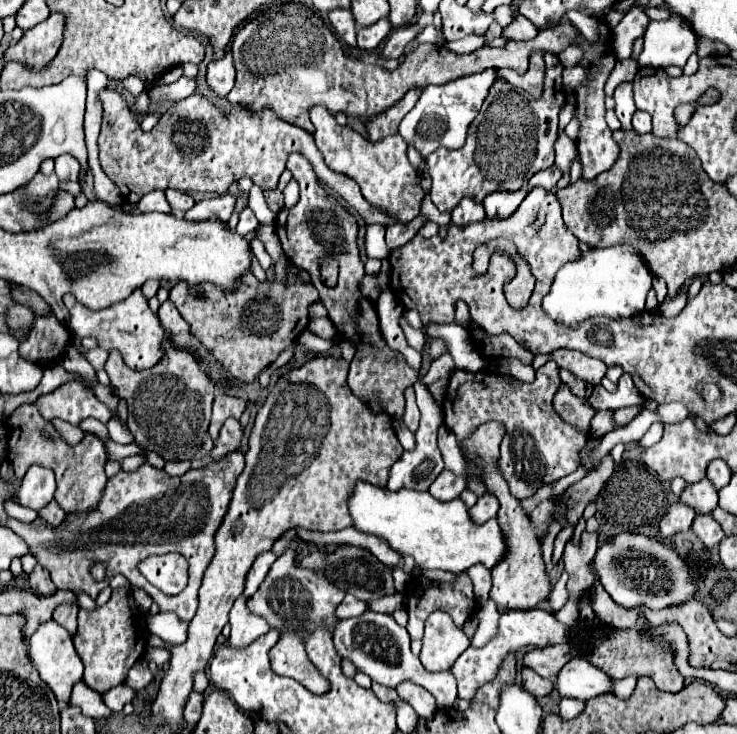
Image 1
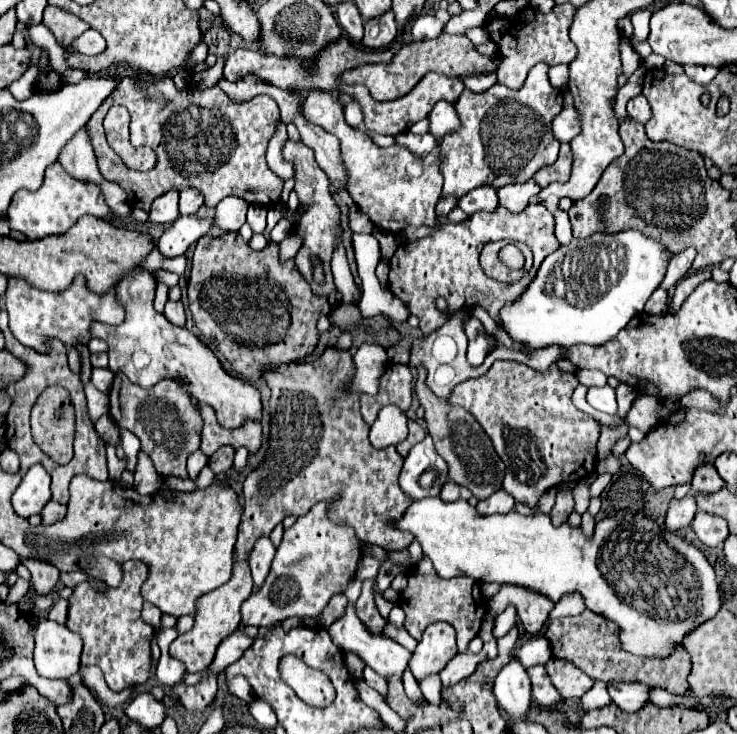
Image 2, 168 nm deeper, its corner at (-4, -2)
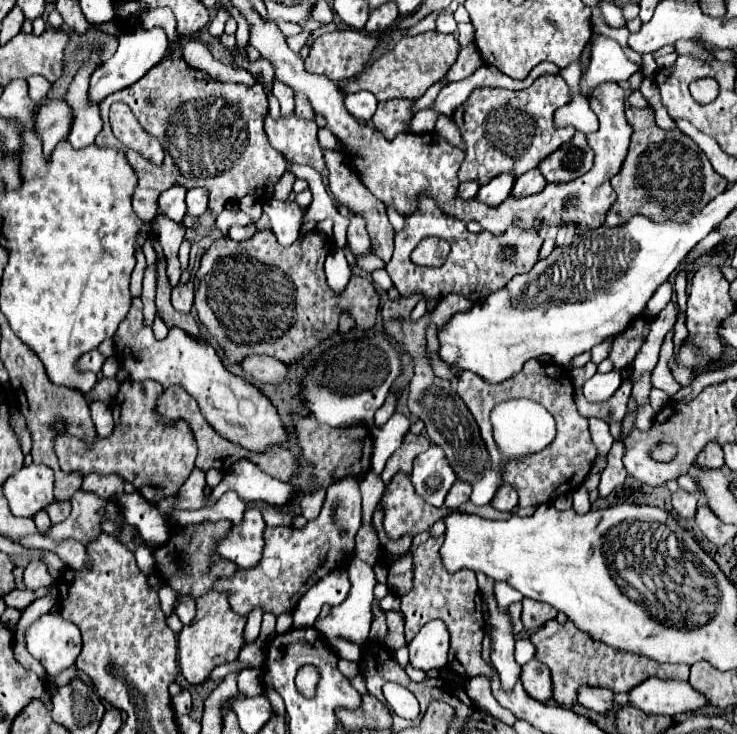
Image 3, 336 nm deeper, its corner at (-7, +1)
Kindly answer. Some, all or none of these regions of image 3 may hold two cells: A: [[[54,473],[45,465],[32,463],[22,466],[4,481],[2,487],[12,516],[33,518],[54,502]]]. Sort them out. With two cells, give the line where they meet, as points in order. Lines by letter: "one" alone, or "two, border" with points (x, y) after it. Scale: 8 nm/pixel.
A: one

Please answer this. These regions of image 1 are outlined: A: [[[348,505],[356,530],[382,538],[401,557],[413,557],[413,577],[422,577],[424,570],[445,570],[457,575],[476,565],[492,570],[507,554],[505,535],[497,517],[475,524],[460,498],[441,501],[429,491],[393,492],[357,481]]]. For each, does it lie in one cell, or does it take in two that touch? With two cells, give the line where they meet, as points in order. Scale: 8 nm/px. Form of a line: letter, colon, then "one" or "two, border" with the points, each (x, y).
A: one

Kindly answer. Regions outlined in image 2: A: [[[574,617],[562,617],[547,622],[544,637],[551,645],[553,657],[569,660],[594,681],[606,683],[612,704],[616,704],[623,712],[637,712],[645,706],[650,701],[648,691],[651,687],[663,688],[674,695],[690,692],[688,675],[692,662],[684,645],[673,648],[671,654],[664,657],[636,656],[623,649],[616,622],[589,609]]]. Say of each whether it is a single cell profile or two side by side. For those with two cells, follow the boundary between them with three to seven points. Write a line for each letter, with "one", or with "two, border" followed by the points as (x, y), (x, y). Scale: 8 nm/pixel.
A: two, border (606, 683), (639, 681), (650, 687)

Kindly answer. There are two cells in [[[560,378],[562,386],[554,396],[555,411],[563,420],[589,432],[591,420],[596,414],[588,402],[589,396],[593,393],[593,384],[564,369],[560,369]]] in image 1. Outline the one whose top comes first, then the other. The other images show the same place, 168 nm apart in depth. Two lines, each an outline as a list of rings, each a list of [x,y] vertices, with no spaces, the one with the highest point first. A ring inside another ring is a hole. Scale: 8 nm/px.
[[[560,369],[560,378],[571,391],[571,394],[577,396],[577,398],[589,399],[589,396],[593,393],[594,386],[577,378],[574,374],[571,374],[568,370]]]
[[[564,383],[554,396],[554,408],[563,420],[574,424],[583,431],[590,431],[591,420],[596,411],[589,404],[588,399],[577,398],[571,394]]]

